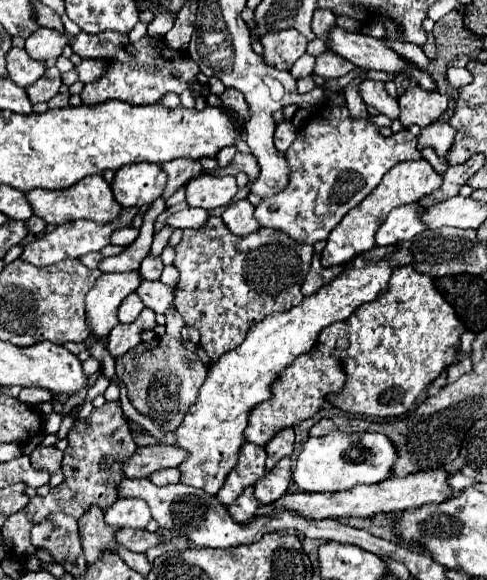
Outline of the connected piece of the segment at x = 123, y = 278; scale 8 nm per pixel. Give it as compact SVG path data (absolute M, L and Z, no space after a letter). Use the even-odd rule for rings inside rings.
M139 271L129 273L103 273L95 287L87 293L87 321L91 333L97 337L109 335L109 331L119 323L117 321L117 307L121 301L135 293L141 285L143 277Z

